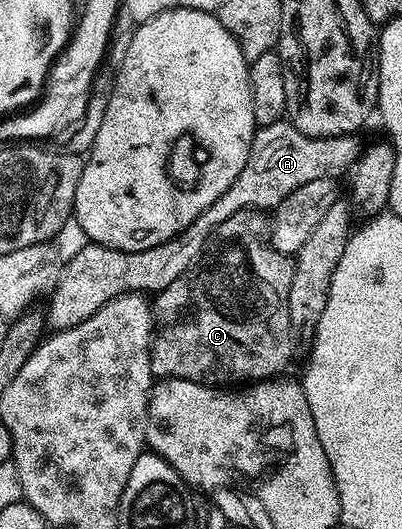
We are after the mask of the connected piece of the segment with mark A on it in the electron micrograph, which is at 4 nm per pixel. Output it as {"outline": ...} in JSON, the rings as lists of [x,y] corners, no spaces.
{"outline":[[[282,119],[262,125],[253,135],[251,151],[247,155],[247,163],[243,163],[243,171],[191,223],[182,233],[167,239],[167,243],[159,243],[155,247],[147,247],[143,251],[123,251],[112,249],[106,245],[87,243],[83,251],[63,267],[56,285],[51,290],[49,309],[47,308],[47,325],[50,330],[69,329],[72,325],[83,323],[97,309],[102,309],[111,299],[122,297],[124,293],[142,293],[156,295],[162,289],[171,287],[179,275],[190,272],[196,266],[207,242],[216,234],[217,228],[224,221],[229,221],[236,213],[246,211],[272,211],[277,204],[291,191],[303,187],[303,183],[312,183],[315,179],[333,177],[345,167],[352,166],[361,152],[362,142],[347,137],[312,137],[299,131],[288,120]]]}

